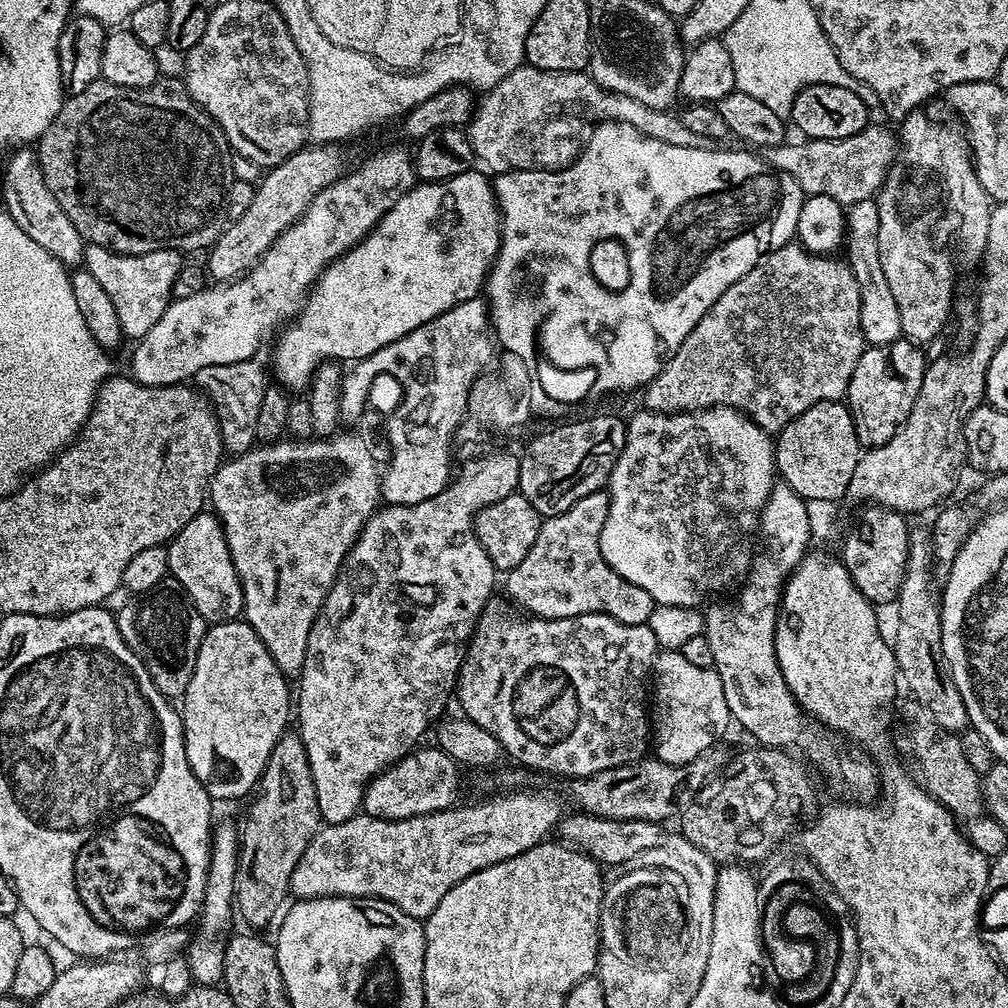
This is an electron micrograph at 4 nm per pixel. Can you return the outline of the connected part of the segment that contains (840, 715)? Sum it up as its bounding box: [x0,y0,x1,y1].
[776,556,898,752]

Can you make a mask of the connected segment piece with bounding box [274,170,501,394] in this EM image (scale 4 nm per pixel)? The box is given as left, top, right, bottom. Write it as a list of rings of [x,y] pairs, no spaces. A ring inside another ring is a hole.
[[[471,170],[460,173],[456,177],[451,177],[449,180],[417,183],[406,194],[402,194],[402,198],[398,198],[398,202],[394,202],[391,210],[372,227],[372,231],[359,244],[355,244],[350,251],[341,254],[339,258],[333,260],[324,269],[322,275],[312,285],[312,290],[306,297],[306,303],[300,309],[295,321],[289,323],[274,340],[274,345],[276,344],[276,376],[281,380],[277,381],[289,393],[303,393],[308,385],[312,383],[312,378],[316,375],[316,369],[321,364],[325,362],[345,362],[344,360],[348,360],[347,362],[365,360],[370,354],[382,350],[382,346],[390,346],[390,342],[410,334],[410,330],[430,322],[435,316],[450,310],[455,304],[475,300],[481,295],[488,279],[488,273],[492,271],[492,263],[496,261],[496,255],[500,249],[501,218],[500,205],[496,203],[496,194],[492,191],[492,180],[489,177],[484,177],[483,174],[485,175],[485,173],[483,171],[480,172]]]

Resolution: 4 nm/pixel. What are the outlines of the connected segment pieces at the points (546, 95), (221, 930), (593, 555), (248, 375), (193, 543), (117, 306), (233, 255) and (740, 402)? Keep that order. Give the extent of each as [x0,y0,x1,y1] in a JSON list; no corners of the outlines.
[[466,66,718,174],[186,820,242,985],[507,490,656,624],[194,359,266,454],[167,510,244,625],[83,244,181,340],[208,143,346,282],[643,242,866,434]]

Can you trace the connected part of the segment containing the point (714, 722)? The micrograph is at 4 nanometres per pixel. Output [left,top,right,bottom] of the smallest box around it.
[650,650,730,764]

